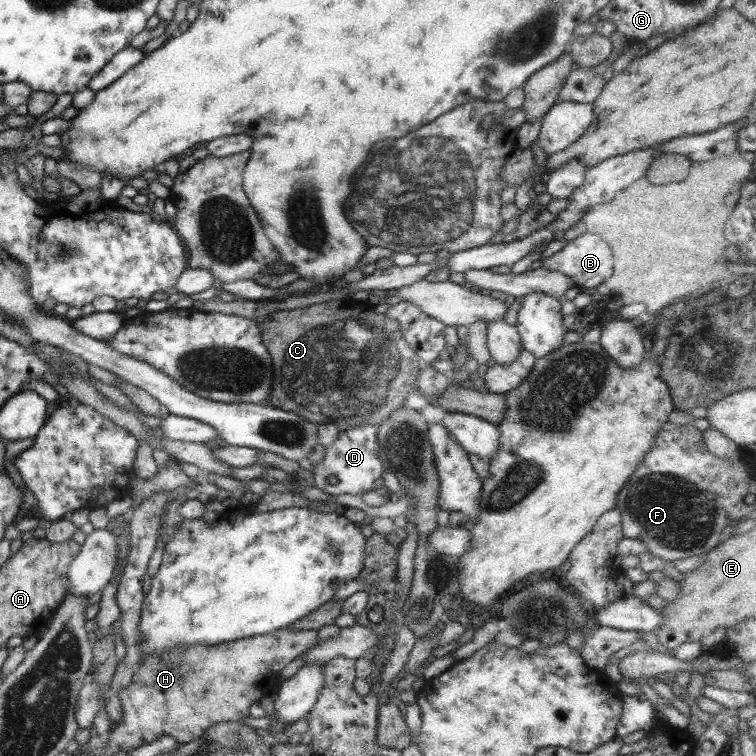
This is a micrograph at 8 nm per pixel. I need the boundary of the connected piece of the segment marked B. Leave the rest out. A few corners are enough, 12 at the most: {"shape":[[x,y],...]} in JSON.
{"shape":[[586,230],[540,262],[595,288],[611,276],[613,257]]}

